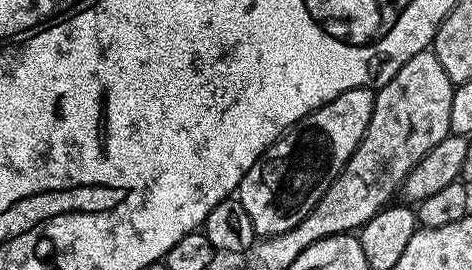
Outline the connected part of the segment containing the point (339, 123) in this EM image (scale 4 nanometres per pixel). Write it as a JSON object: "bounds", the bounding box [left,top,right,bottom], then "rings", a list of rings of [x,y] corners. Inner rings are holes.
{"bounds":[235,87,374,238],"rings":[[[370,87],[351,88],[351,92],[335,96],[335,100],[296,122],[265,149],[265,155],[243,176],[235,191],[258,236],[270,238],[295,228],[319,204],[323,192],[339,176],[359,140],[363,140],[374,97]]]}

